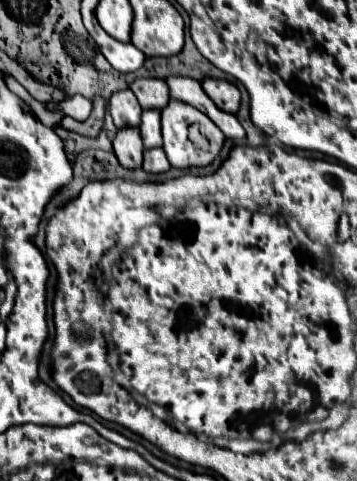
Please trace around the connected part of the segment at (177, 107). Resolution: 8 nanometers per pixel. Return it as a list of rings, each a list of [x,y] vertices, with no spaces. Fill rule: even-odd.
[[[169,100],[169,104],[161,110],[161,130],[163,130],[163,150],[167,154],[167,160],[171,162],[173,168],[181,170],[209,166],[221,154],[225,142],[223,132],[201,110],[175,100]],[[191,128],[195,128],[197,132],[193,134]]]

